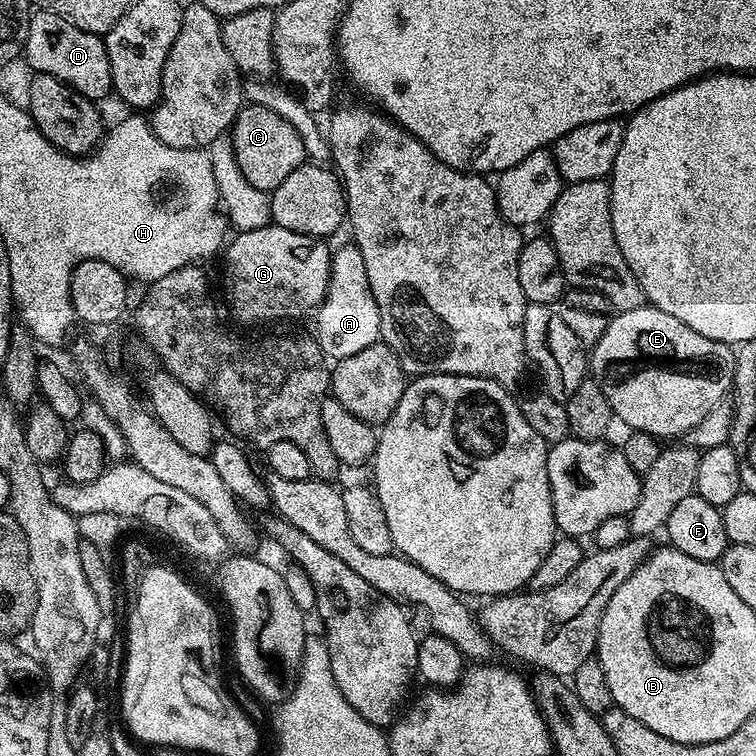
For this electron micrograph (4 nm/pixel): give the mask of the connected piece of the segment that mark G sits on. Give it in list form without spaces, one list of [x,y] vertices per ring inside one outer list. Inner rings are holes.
[[[275,226],[241,231],[223,249],[224,272],[228,275],[228,292],[232,295],[232,308],[248,324],[264,324],[267,320],[292,320],[308,311],[319,309],[330,282],[330,262],[333,249],[327,248],[318,236],[294,233]]]

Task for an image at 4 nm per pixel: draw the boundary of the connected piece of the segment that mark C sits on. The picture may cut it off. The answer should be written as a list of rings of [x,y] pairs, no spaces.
[[[245,103],[241,107],[235,122],[232,123],[230,139],[234,159],[242,176],[250,182],[251,186],[256,186],[258,190],[269,194],[294,170],[298,170],[306,163],[303,142],[298,131],[280,114],[274,113],[261,104]]]

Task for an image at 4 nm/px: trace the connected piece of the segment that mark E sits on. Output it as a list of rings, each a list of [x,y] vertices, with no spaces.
[[[645,306],[638,310],[616,312],[606,326],[606,334],[590,348],[590,372],[602,394],[612,407],[613,417],[629,429],[637,432],[649,432],[657,438],[664,436],[683,437],[724,396],[733,391],[732,379],[735,374],[736,352],[729,345],[706,338],[698,330],[690,330],[686,322],[678,322],[674,314]]]

